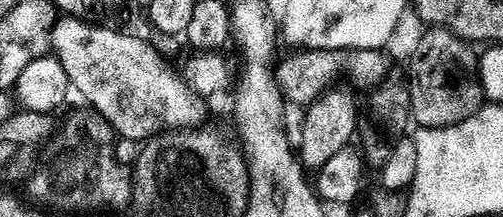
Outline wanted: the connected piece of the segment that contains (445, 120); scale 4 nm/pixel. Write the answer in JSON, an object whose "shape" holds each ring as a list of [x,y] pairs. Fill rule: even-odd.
{"shape":[[[428,27],[423,30],[421,37],[415,38],[414,45],[420,48],[420,57],[424,57],[424,65],[428,65],[428,73],[432,73],[432,81],[440,85],[444,81],[445,89],[417,89],[411,84],[407,86],[406,93],[412,100],[412,117],[417,126],[426,129],[441,129],[447,125],[456,125],[459,121],[466,120],[476,112],[468,109],[468,105],[476,105],[476,97],[485,100],[483,90],[476,93],[478,77],[473,70],[477,68],[477,54],[472,54],[469,42],[463,41],[456,33],[449,29]],[[472,69],[472,73],[470,70]],[[454,85],[452,89],[448,86]],[[428,105],[464,105],[464,109],[428,109]]]}

